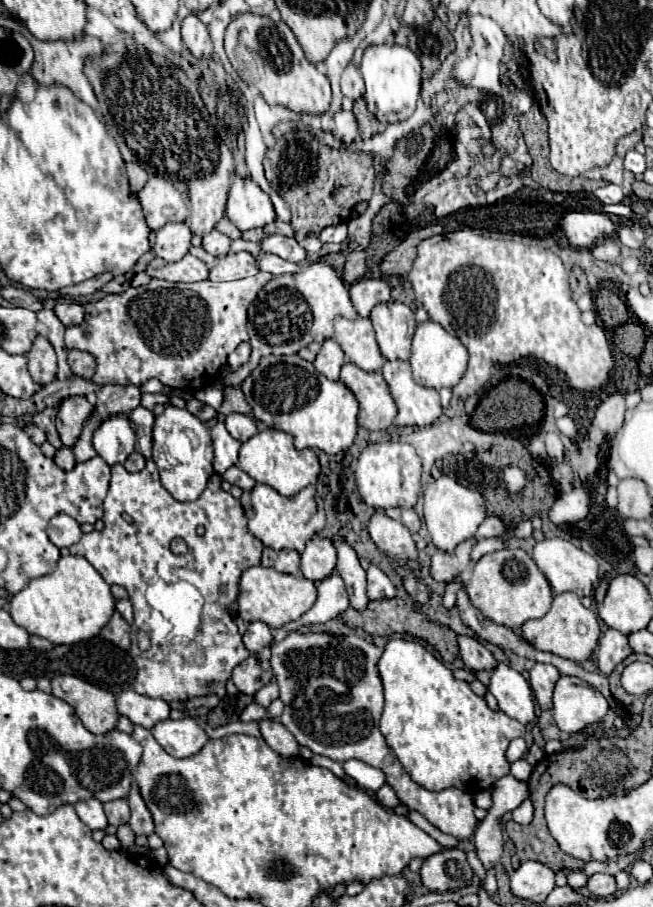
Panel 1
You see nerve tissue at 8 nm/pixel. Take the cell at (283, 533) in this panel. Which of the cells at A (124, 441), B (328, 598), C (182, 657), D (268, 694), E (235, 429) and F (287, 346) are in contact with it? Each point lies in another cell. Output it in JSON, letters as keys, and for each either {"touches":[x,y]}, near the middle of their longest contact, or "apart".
{"A":"apart","B":"apart","C":{"touches":[251,532]},"D":"apart","E":"apart","F":"apart"}

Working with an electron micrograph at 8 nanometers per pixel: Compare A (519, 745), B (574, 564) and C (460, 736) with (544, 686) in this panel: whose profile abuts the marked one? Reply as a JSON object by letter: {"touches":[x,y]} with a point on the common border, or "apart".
{"A":"apart","B":"apart","C":"apart"}

